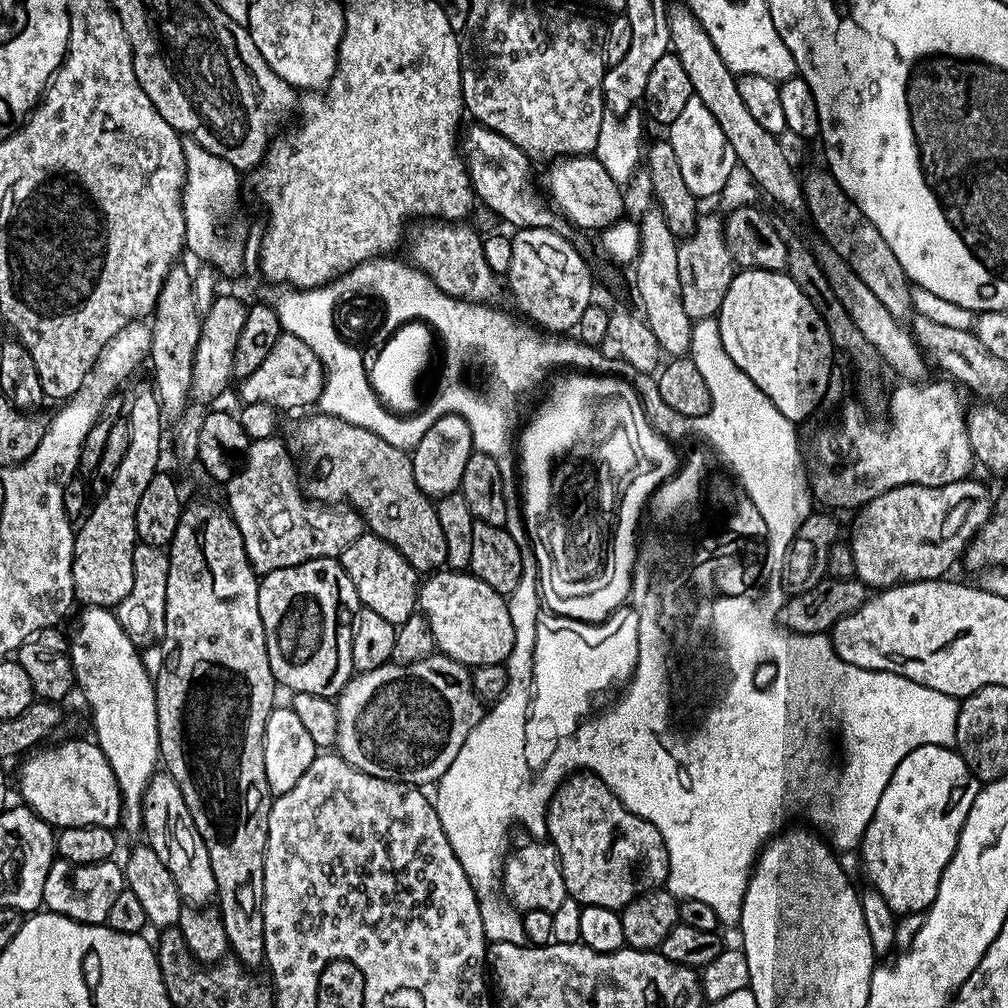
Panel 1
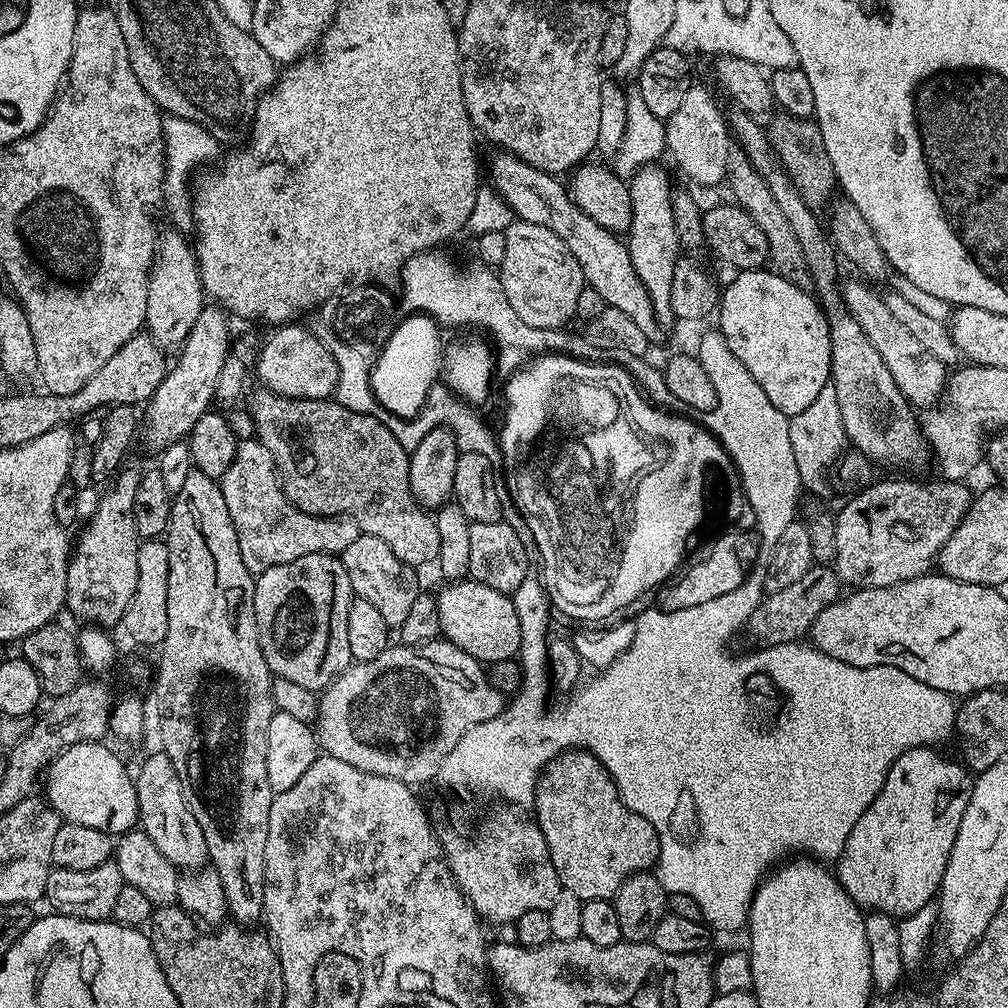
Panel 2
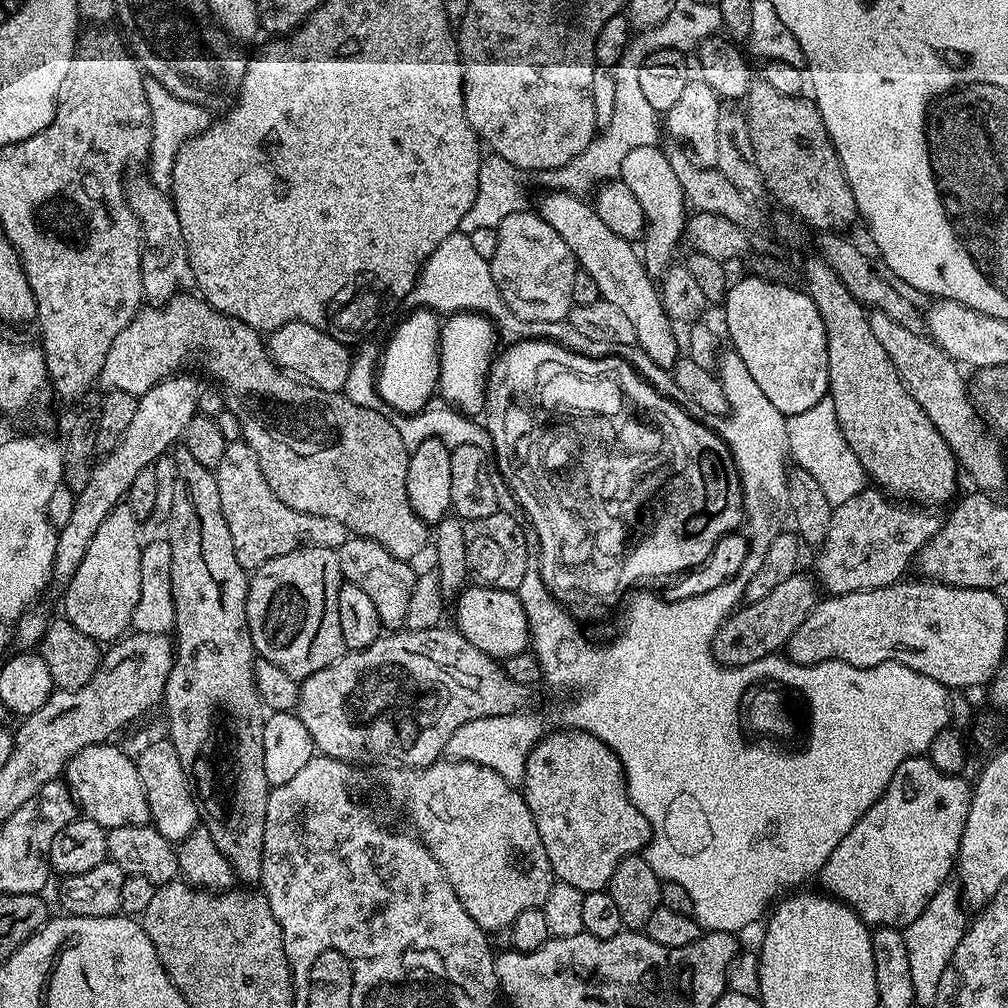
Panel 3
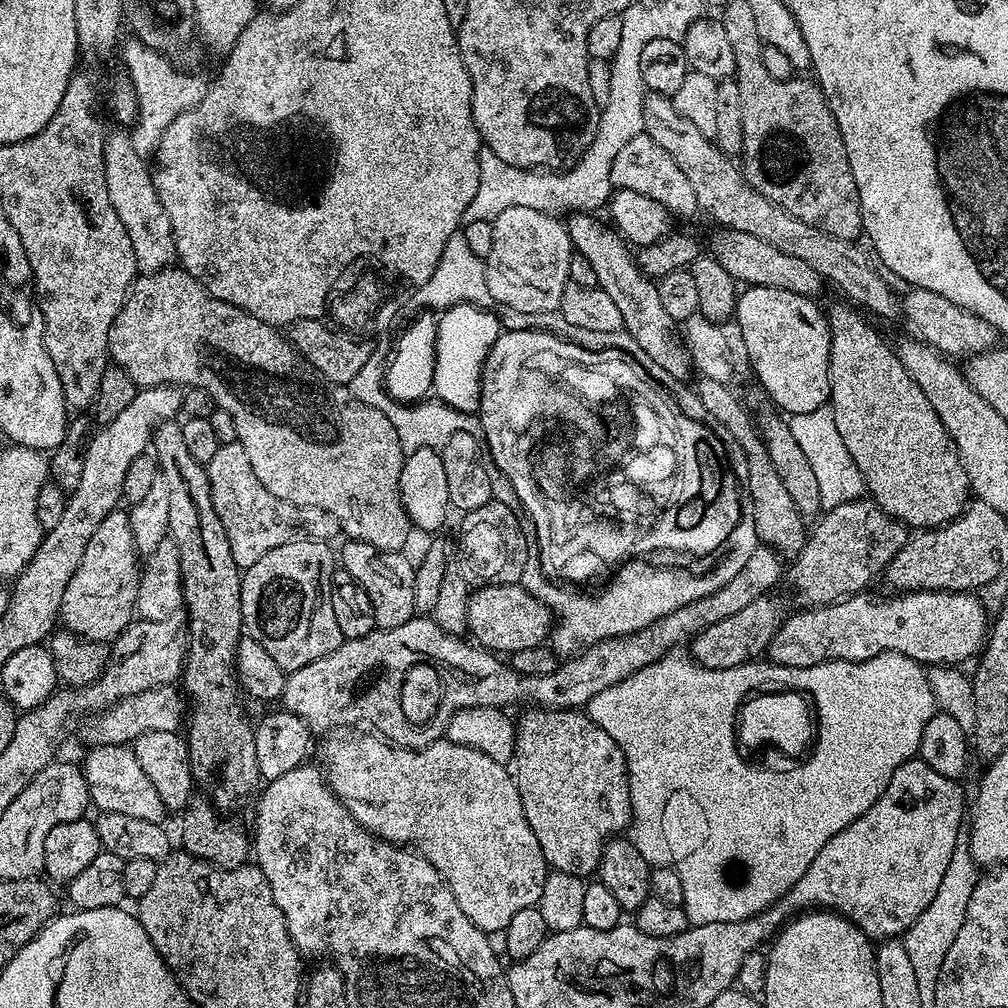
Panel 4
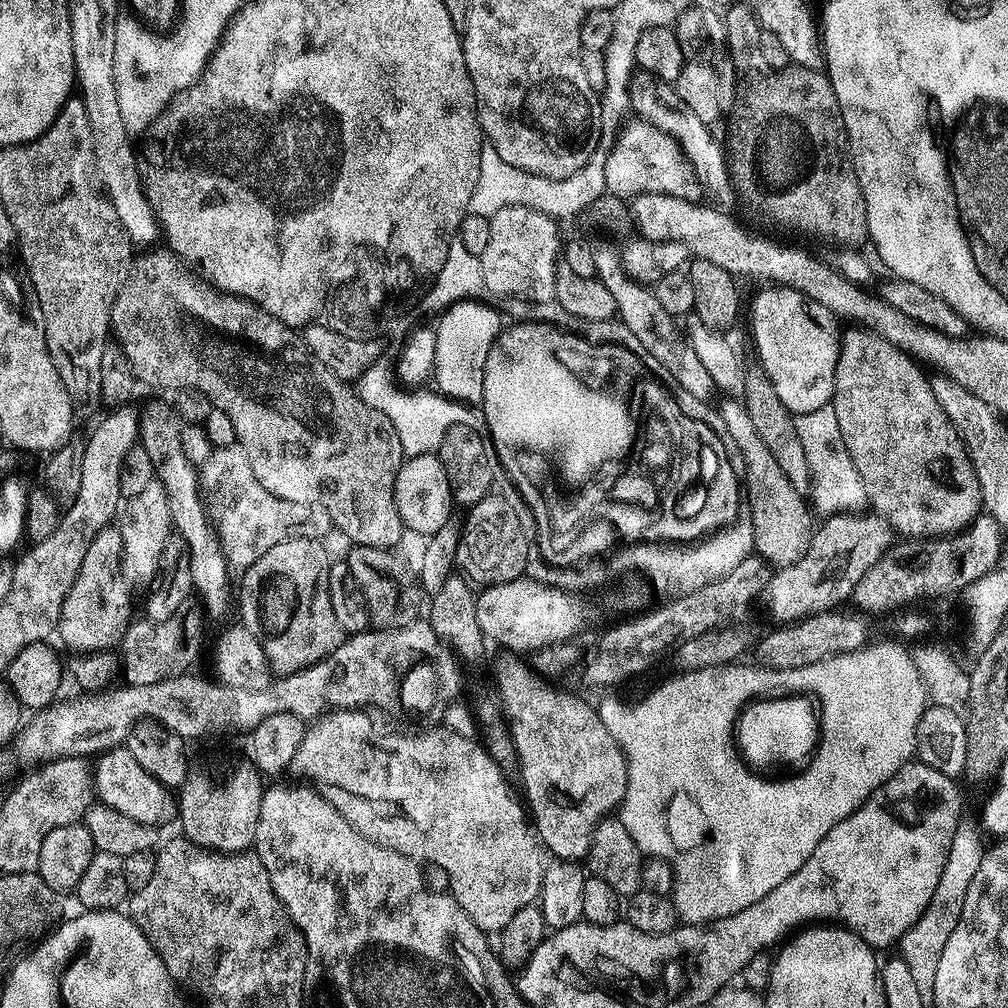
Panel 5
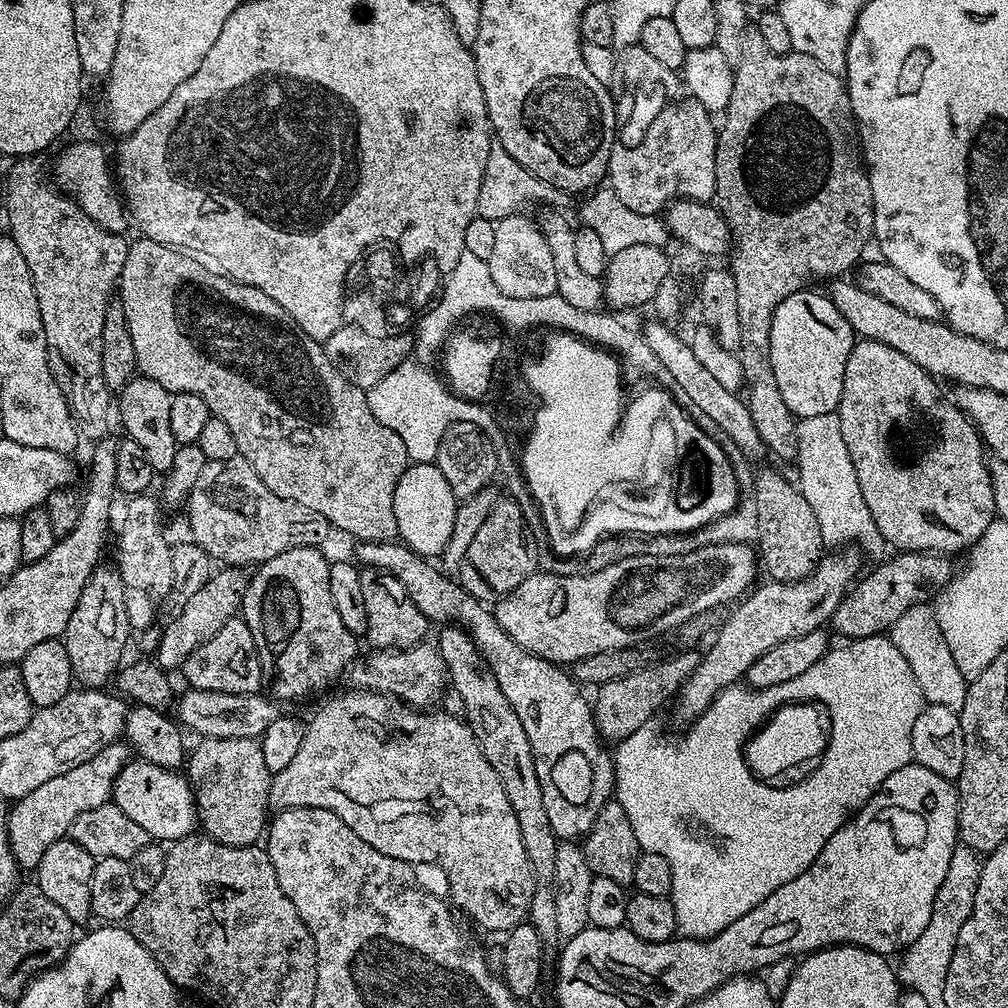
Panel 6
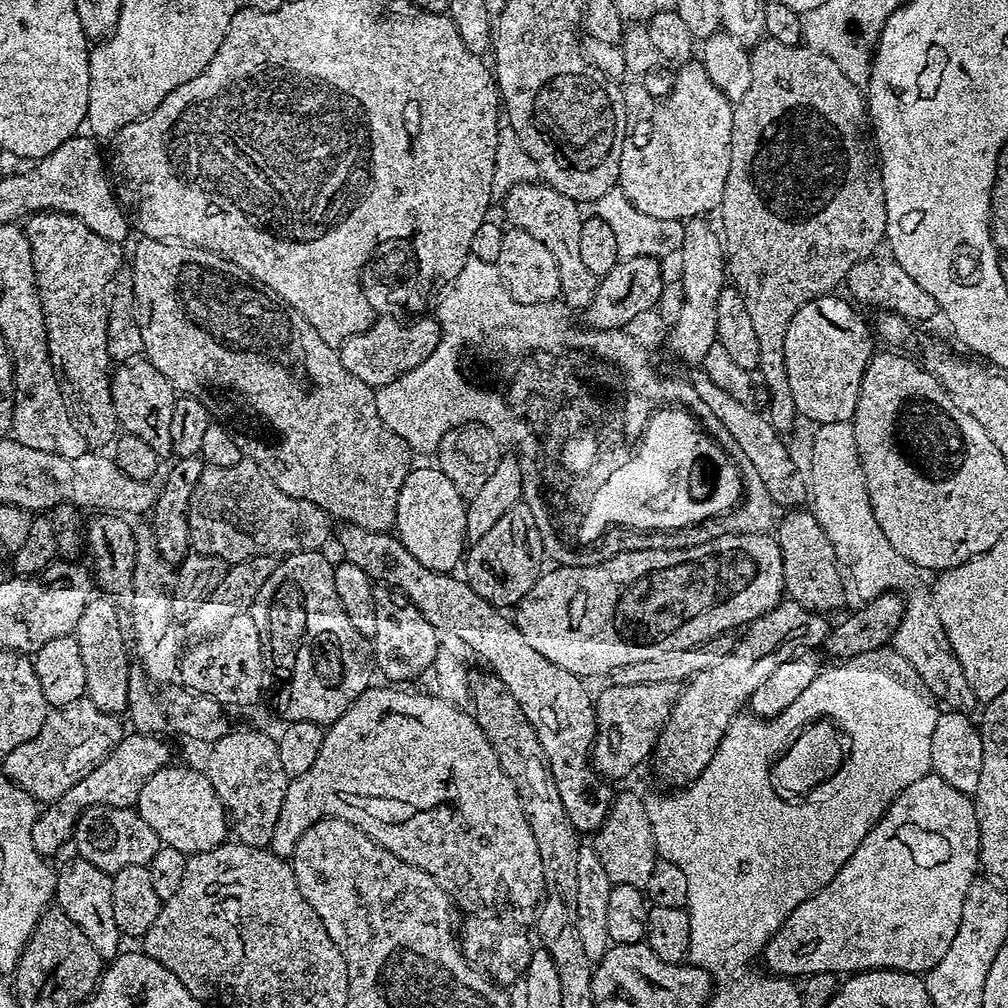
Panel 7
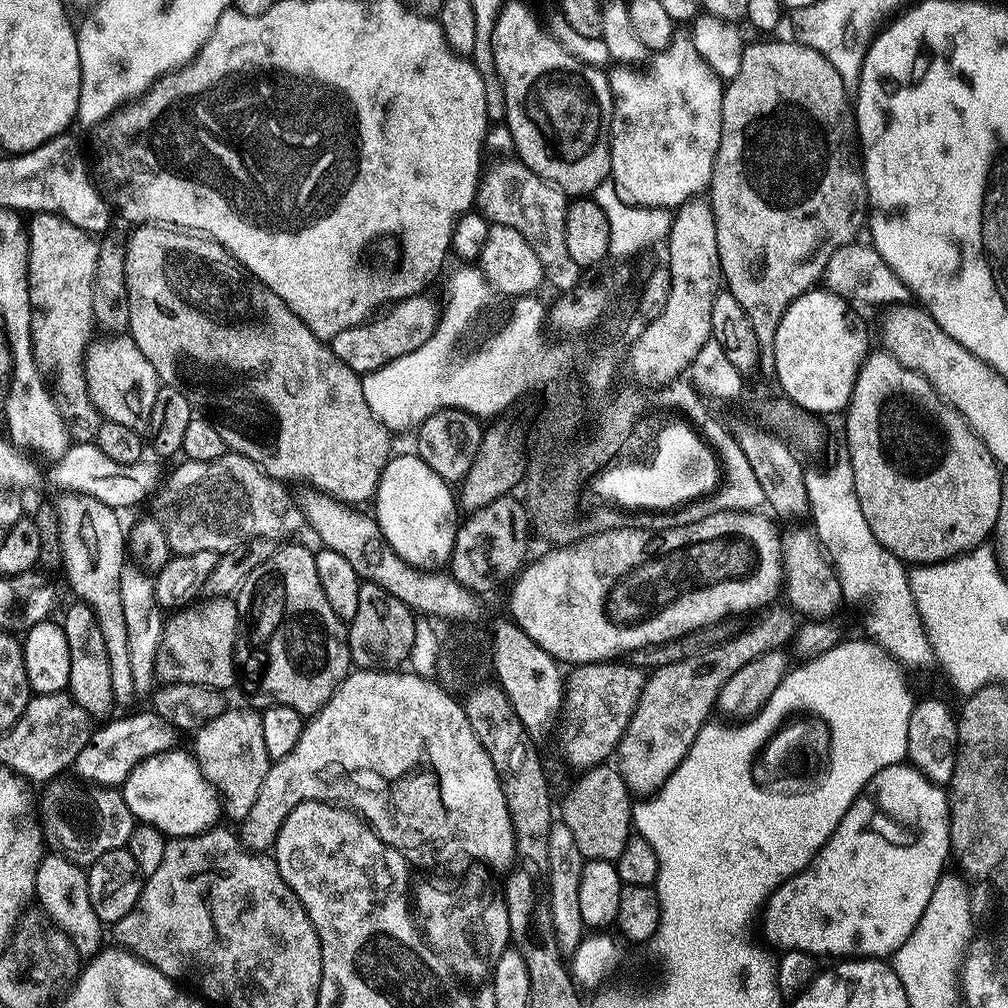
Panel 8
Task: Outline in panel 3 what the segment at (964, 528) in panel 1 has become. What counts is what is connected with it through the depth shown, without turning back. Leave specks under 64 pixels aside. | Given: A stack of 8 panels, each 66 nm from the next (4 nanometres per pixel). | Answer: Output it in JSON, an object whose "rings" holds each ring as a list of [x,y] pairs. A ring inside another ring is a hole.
{"rings":[[[872,486],[865,487],[864,491],[854,494],[854,498],[835,505],[832,509],[832,517],[830,518],[830,530],[826,533],[826,542],[819,545],[818,548],[820,557],[816,560],[816,572],[814,571],[814,576],[818,581],[819,587],[823,591],[825,588],[825,593],[828,596],[841,596],[842,594],[850,594],[851,592],[869,592],[872,588],[889,588],[891,584],[903,581],[905,579],[904,571],[908,567],[910,569],[913,567],[916,556],[922,550],[922,546],[926,546],[926,542],[930,542],[930,538],[934,538],[934,534],[941,526],[941,517],[936,517],[932,512],[935,511],[929,510],[924,506],[913,506],[911,503],[901,502],[896,498],[889,498],[883,491],[877,490]]]}

